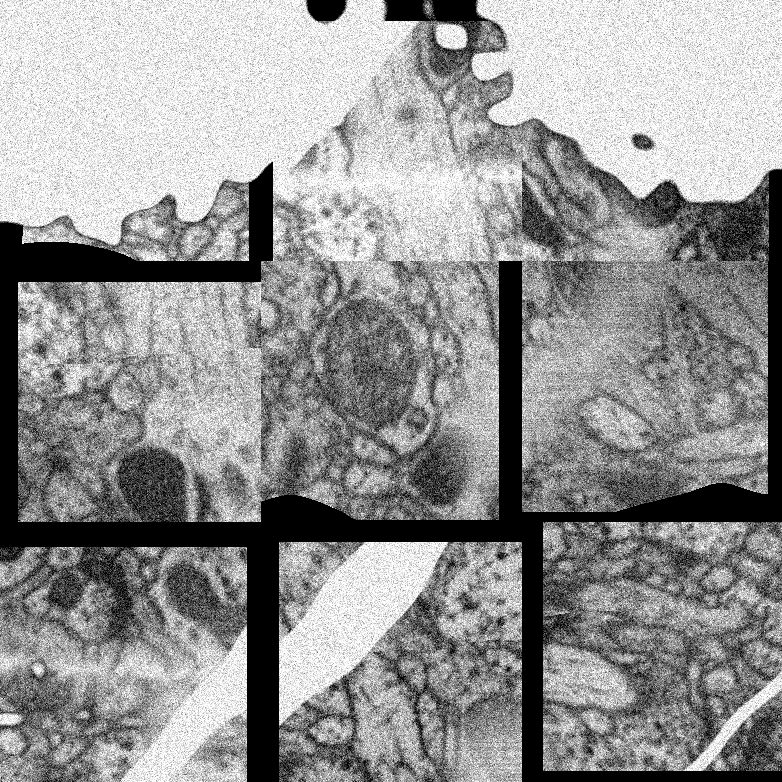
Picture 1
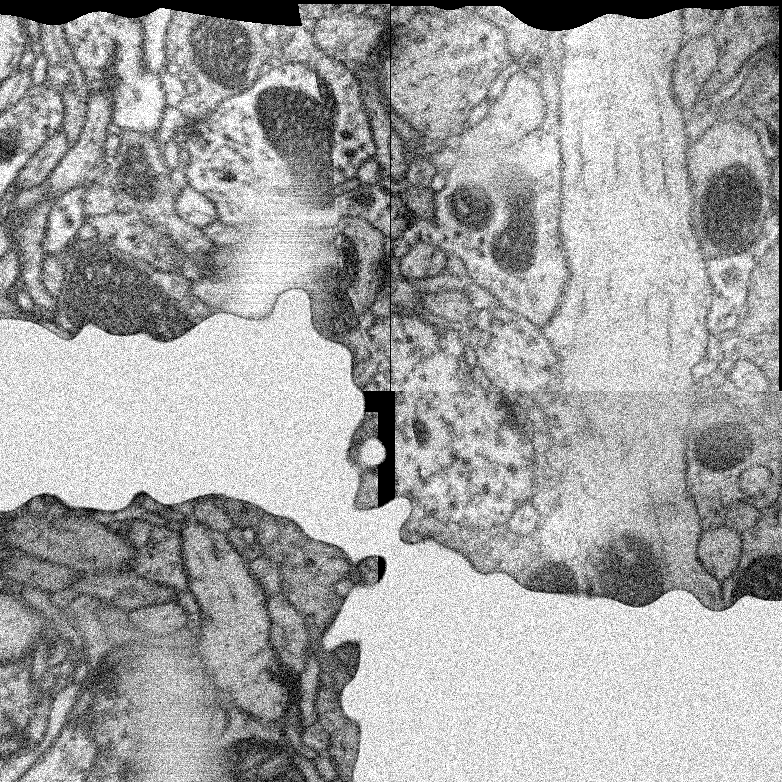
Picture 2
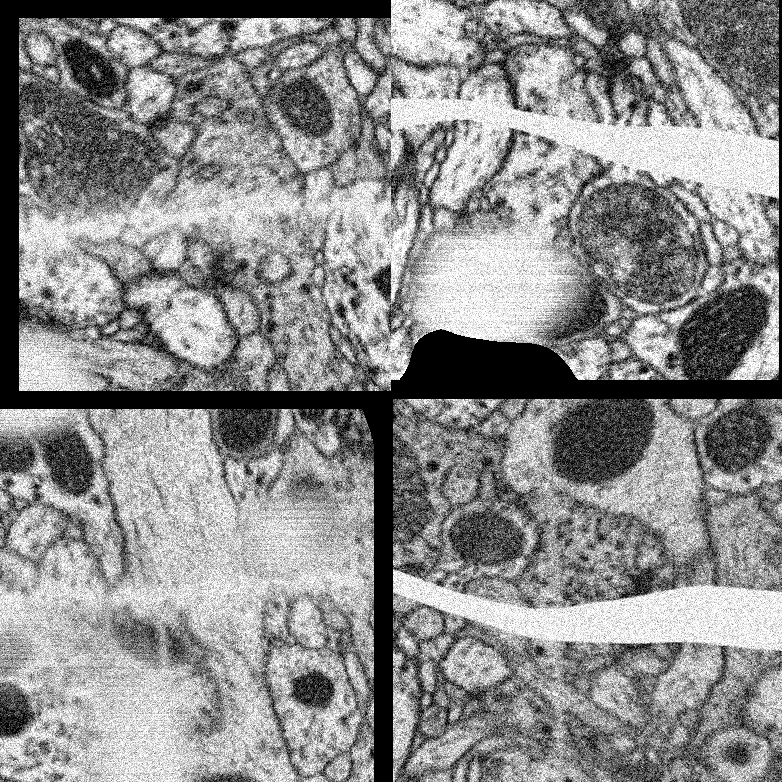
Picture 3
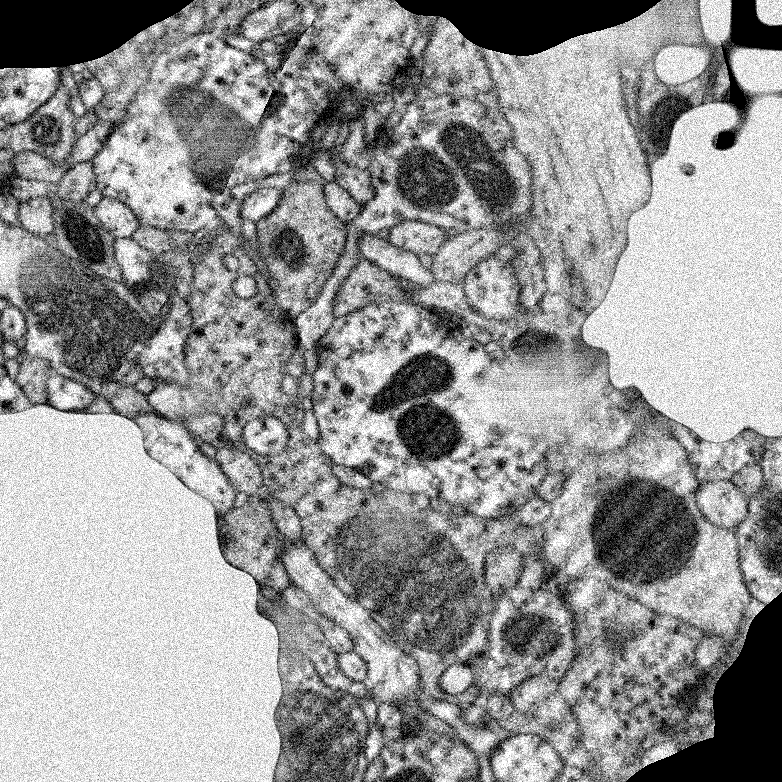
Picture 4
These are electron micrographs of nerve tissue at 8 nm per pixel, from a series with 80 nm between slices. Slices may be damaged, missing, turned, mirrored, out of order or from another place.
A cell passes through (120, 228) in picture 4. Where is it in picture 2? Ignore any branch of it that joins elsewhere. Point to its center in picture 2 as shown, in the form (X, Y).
(194, 209)

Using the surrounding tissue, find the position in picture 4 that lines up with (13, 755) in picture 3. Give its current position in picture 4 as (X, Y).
(435, 472)

